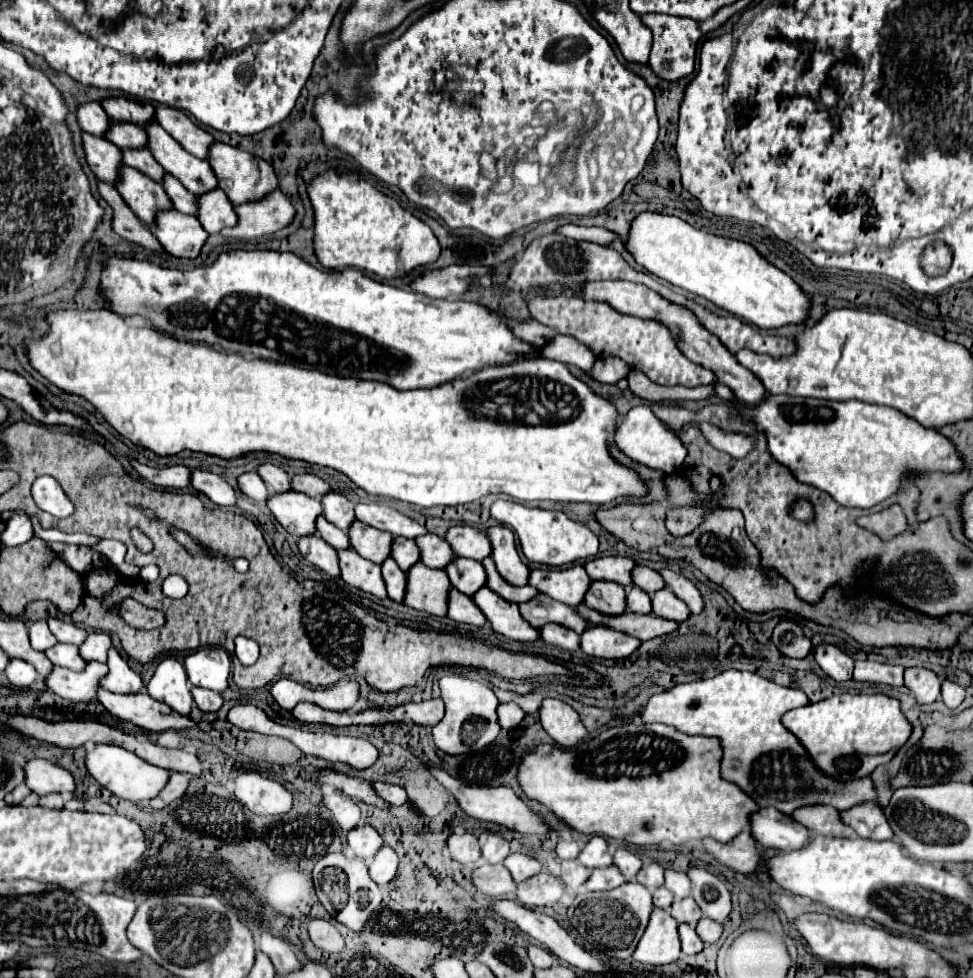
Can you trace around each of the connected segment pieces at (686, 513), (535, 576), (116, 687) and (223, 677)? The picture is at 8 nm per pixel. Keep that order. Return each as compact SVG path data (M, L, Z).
M673 508L667 512L667 530L675 536L685 536L699 526L699 518L691 508Z
M575 564L569 568L535 568L529 572L529 584L537 588L541 594L551 596L553 600L565 602L569 606L577 606L583 602L583 596L591 584L585 568Z
M115 648L109 650L109 674L101 680L101 686L109 692L121 692L121 694L133 694L133 692L141 692L143 688L143 680L139 674L135 674L127 662L119 656L119 652Z
M203 648L185 656L183 660L187 678L193 686L223 692L227 688L231 658L223 648Z

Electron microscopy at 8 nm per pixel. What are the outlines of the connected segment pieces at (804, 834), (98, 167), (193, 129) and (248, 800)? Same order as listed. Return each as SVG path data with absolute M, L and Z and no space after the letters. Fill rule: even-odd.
M761 808L751 814L751 832L759 844L783 852L803 848L813 838L803 824L797 824L793 816L777 812L777 808Z
M83 132L83 148L85 148L87 164L91 166L95 176L115 186L115 182L119 180L121 166L123 166L121 150L115 144L109 144L109 140L97 138L85 132Z
M157 106L155 120L161 124L187 152L193 156L207 160L209 158L209 144L213 144L213 136L191 122L191 118L185 116L185 112L169 108L169 106Z
M245 772L235 780L235 796L253 814L261 816L269 816L269 810L285 814L293 808L291 792L277 780L257 772Z

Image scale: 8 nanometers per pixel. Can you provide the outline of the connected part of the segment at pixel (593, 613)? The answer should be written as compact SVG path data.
M579 604L577 614L581 614L585 620L591 620L591 624L603 624L603 626L611 626L615 630L621 630L629 636L639 638L641 642L651 640L655 636L663 636L669 634L671 630L677 628L677 622L673 620L665 620L659 618L655 614L633 614L633 612L625 612L621 616L605 616L593 608L587 608L585 604Z

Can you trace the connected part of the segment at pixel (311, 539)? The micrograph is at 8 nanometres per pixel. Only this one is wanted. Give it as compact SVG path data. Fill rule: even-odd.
M319 534L303 536L297 542L299 552L305 560L309 560L313 566L321 568L329 576L339 576L339 560L333 546L329 546Z

